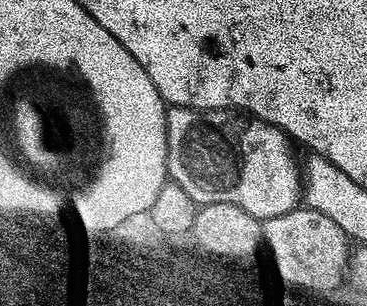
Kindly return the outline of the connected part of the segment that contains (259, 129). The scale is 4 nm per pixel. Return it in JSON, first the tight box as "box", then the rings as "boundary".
{"box":[166,105,304,222],"boundary":[[[171,105],[166,111],[166,172],[169,180],[188,193],[196,206],[232,203],[263,222],[299,208],[304,197],[300,161],[294,158],[292,142],[275,125],[236,109],[193,109]]]}

